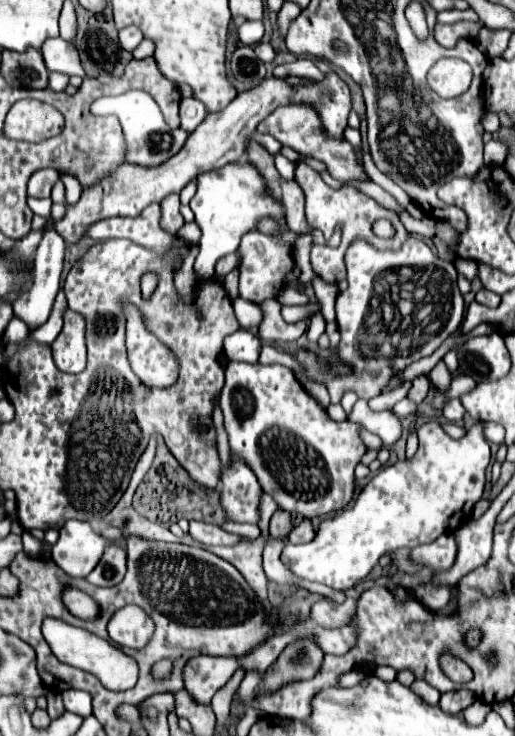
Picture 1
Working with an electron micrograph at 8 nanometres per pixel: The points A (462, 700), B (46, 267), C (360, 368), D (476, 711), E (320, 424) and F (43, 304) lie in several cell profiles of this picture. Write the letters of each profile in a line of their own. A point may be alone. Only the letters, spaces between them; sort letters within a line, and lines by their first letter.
A
B F
C
D
E

